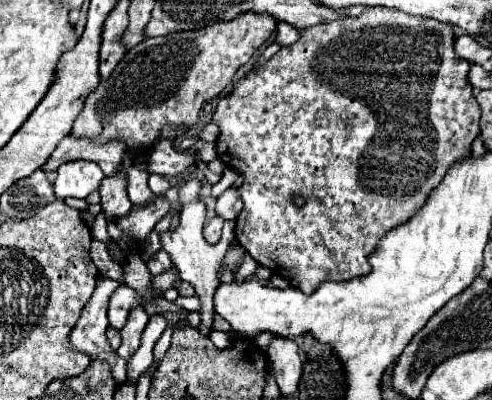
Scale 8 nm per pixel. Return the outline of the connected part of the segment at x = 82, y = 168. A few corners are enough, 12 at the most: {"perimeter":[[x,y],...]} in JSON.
{"perimeter":[[97,163],[59,167],[57,199],[85,199],[105,175]]}

